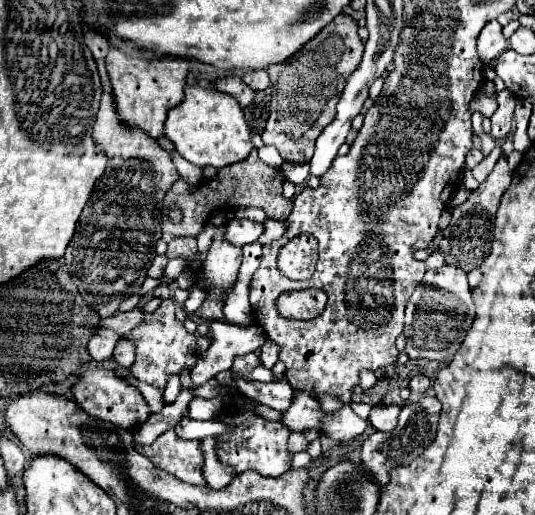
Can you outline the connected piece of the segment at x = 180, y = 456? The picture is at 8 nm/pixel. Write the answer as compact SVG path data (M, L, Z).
M165 432L151 446L135 448L167 474L173 474L175 478L195 486L207 486L201 474L203 458L197 440L181 440L175 436L175 432Z

